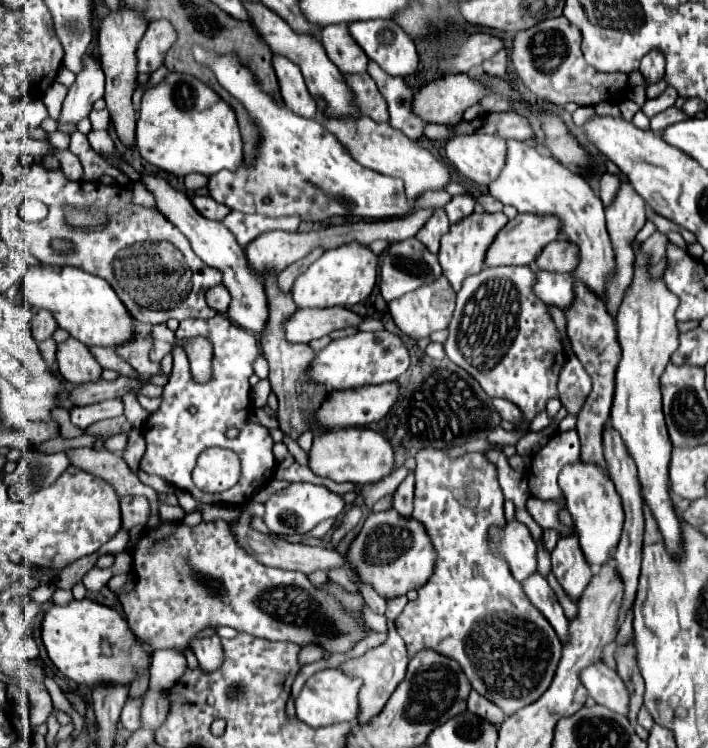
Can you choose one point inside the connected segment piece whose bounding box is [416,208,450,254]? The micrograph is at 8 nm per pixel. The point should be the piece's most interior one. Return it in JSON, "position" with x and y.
{"position":[430,235]}

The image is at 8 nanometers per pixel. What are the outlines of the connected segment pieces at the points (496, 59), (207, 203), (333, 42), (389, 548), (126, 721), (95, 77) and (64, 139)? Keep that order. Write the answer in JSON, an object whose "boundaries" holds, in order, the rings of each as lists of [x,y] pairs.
{"boundaries":[[[[500,50],[500,52],[496,52],[492,58],[488,58],[486,62],[482,62],[482,70],[484,70],[488,76],[502,78],[502,76],[506,74],[506,50]]],[[[192,196],[192,204],[208,220],[222,220],[230,212],[228,206],[214,202],[214,198],[210,196]]],[[[346,24],[322,28],[322,44],[326,54],[338,70],[342,70],[342,74],[366,74],[370,60],[348,34]]],[[[390,508],[366,518],[360,534],[350,546],[346,562],[354,566],[362,580],[370,582],[382,598],[390,600],[426,584],[436,566],[436,552],[418,520],[404,518]]],[[[144,696],[128,698],[120,714],[120,724],[130,732],[136,732],[142,728],[142,702],[144,702]]],[[[84,56],[82,74],[76,76],[76,82],[70,86],[68,96],[62,104],[58,124],[78,124],[82,118],[88,118],[92,104],[104,96],[104,72],[94,58]]],[[[54,131],[48,134],[50,143],[58,149],[68,149],[70,143],[70,136],[61,131]]]]}

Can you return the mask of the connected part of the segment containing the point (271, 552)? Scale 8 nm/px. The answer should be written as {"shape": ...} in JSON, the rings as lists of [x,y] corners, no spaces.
{"shape":[[[242,510],[238,522],[232,522],[232,530],[234,534],[238,534],[238,540],[242,542],[242,546],[246,546],[246,550],[250,550],[250,554],[254,558],[258,558],[262,564],[266,566],[276,566],[276,568],[284,568],[284,570],[298,570],[298,572],[304,572],[304,574],[312,574],[316,570],[322,570],[322,572],[328,572],[328,570],[336,570],[336,568],[342,568],[346,566],[344,562],[344,556],[340,556],[336,550],[332,548],[324,548],[324,546],[308,546],[308,544],[290,544],[290,542],[284,542],[284,540],[270,540],[266,538],[266,534],[260,534],[256,530],[250,528],[250,514],[246,510]]]}

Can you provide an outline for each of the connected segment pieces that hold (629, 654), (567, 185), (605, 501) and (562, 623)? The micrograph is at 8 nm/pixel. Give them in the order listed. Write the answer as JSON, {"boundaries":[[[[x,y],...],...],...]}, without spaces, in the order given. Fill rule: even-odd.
{"boundaries":[[[[632,642],[628,646],[624,646],[624,648],[620,648],[620,652],[616,652],[614,658],[616,658],[616,672],[624,680],[626,688],[628,688],[628,694],[630,694],[628,720],[632,724],[636,724],[638,710],[642,708],[642,676],[638,674],[638,666],[634,662],[634,646],[632,646]]],[[[506,140],[506,144],[506,164],[500,176],[488,186],[490,194],[502,204],[510,204],[520,212],[560,218],[562,236],[580,246],[580,264],[574,276],[582,280],[592,292],[602,296],[602,282],[606,280],[606,274],[614,270],[614,250],[606,232],[604,206],[600,198],[582,176],[570,172],[552,156],[538,152],[536,146],[520,140]]],[[[578,462],[562,470],[558,484],[562,486],[562,492],[566,496],[566,508],[572,514],[582,552],[588,564],[594,570],[600,570],[606,562],[612,560],[612,554],[620,542],[624,526],[624,510],[618,492],[614,488],[614,482],[606,478],[602,470],[594,470],[594,466],[584,466],[584,462]]],[[[534,574],[534,578],[528,578],[522,586],[524,586],[524,592],[530,598],[530,602],[548,618],[548,622],[556,630],[558,638],[566,644],[570,640],[570,634],[568,634],[570,620],[566,618],[550,584],[540,574]]]]}

